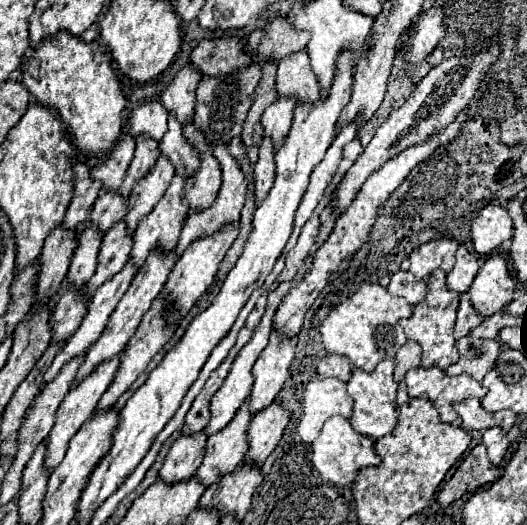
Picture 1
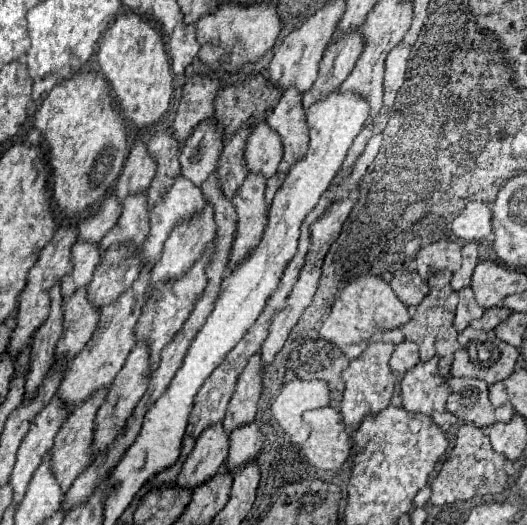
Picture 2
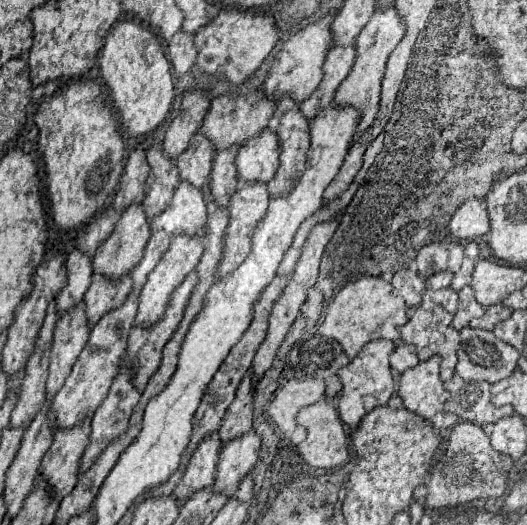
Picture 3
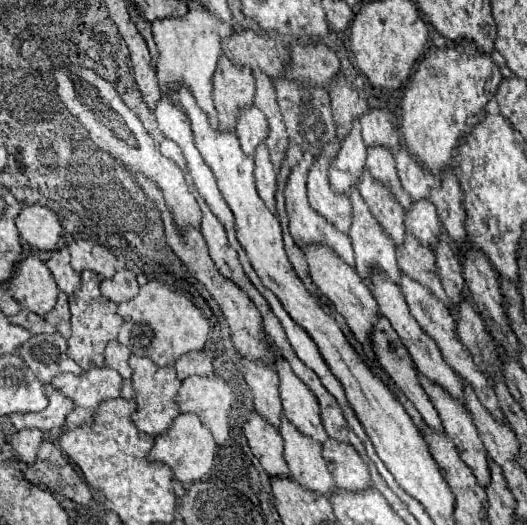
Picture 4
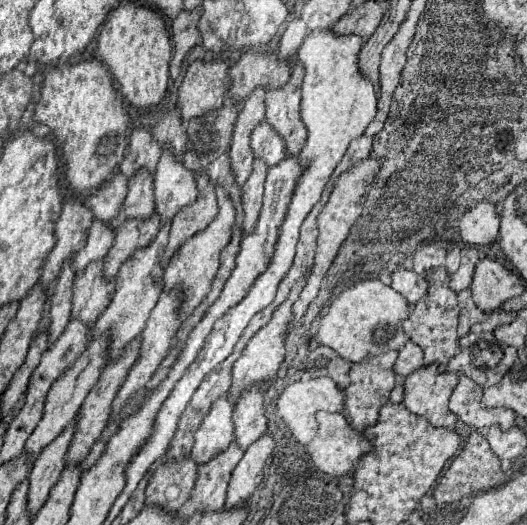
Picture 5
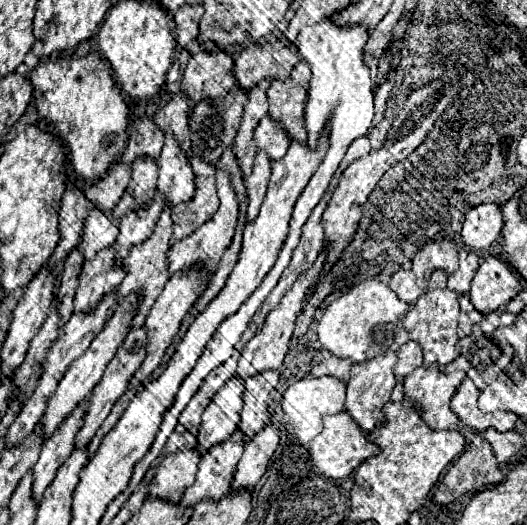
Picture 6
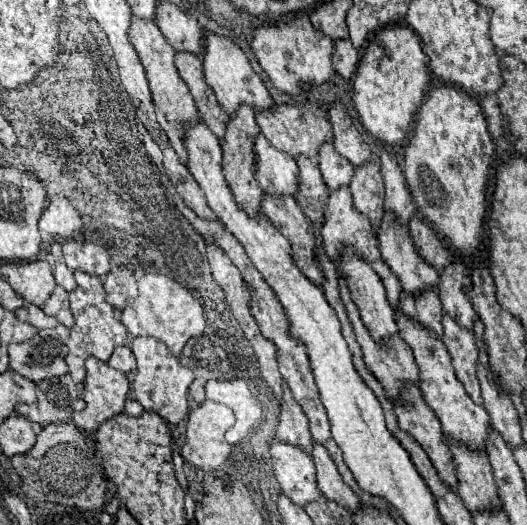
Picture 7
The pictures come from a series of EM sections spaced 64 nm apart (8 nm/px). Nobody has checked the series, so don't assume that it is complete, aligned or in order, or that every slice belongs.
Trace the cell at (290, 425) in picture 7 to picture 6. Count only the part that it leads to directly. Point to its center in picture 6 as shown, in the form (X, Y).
(265, 352)

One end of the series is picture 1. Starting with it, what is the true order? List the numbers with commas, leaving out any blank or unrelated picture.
1, 4, 6, 5, 2, 3, 7

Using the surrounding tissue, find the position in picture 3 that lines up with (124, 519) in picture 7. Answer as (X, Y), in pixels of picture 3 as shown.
(402, 519)

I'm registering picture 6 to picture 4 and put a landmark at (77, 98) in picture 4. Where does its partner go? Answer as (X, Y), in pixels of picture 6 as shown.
(449, 98)

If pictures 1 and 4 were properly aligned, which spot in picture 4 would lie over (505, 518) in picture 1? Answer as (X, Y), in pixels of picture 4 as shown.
(21, 518)

